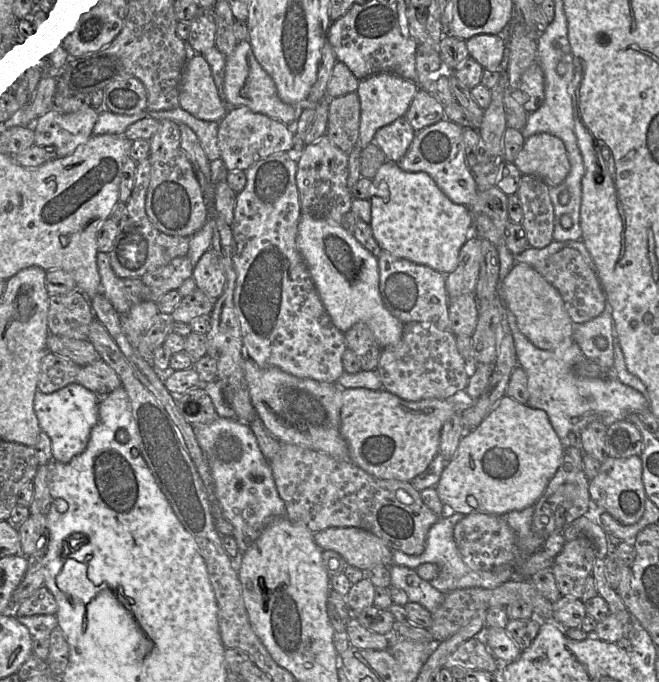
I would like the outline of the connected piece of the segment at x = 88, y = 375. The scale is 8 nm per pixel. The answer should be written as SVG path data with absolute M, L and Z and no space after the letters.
M102 359L82 366L77 382L100 397L122 386L117 373Z

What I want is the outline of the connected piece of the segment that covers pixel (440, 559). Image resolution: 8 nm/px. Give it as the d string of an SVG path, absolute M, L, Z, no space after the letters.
M446 510L439 520L433 524L427 534L425 550L421 555L413 556L399 550L393 551L393 564L416 569L424 563L434 563L439 568L438 576L430 581L430 584L443 594L456 589L479 587L494 589L501 584L517 577L511 566L494 567L492 570L473 570L464 561L457 548L453 532L455 525L464 517L462 513Z

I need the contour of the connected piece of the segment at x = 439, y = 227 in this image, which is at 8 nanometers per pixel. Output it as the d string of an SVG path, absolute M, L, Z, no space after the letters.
M386 160L372 178L369 200L371 203L370 226L382 250L396 258L429 266L444 275L455 269L461 247L474 232L473 213L466 206L453 203L426 172L407 172L402 170L397 162Z

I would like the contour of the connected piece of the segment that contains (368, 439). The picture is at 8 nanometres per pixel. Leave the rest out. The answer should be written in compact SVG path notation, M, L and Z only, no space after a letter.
M352 388L341 390L340 432L349 447L349 459L364 471L380 479L410 482L424 472L439 453L440 433L445 421L460 411L458 401L452 399L424 399L406 401L386 391Z

